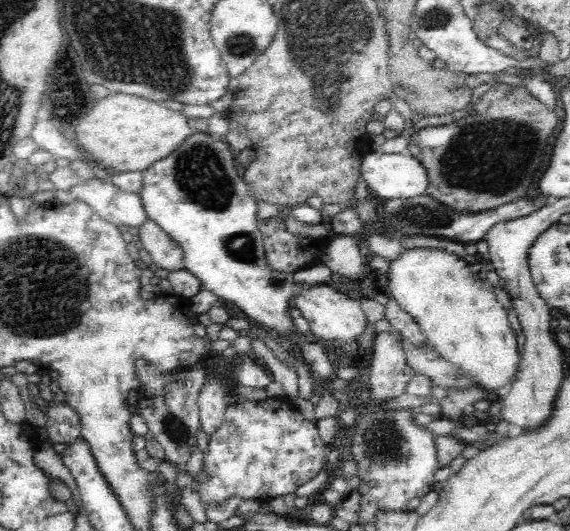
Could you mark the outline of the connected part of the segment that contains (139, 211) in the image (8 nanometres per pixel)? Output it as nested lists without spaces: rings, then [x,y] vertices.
[[[86,180],[74,186],[70,192],[56,192],[56,198],[66,204],[82,202],[92,212],[100,214],[104,220],[120,226],[120,228],[138,228],[144,218],[148,218],[142,196],[124,194],[114,182],[104,180]]]

